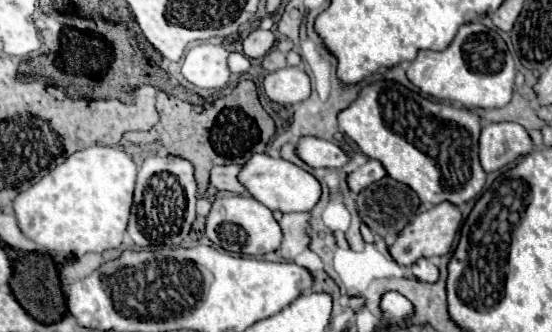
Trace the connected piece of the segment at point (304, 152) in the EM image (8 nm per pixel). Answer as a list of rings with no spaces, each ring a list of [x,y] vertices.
[[[300,137],[296,155],[310,167],[344,167],[348,163],[348,155],[336,143],[318,137]]]

